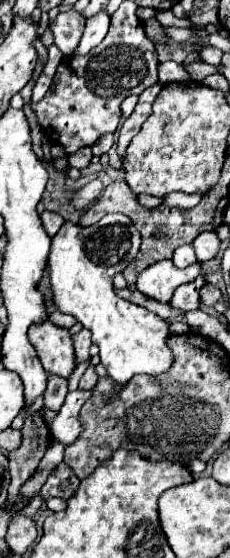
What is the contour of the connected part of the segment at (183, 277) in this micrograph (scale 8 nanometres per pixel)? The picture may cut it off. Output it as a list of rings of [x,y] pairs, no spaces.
[[[157,261],[153,267],[147,267],[137,277],[135,287],[145,297],[151,297],[159,303],[167,303],[173,297],[173,291],[183,283],[191,283],[199,275],[199,271],[199,263],[185,269],[177,269],[173,261]]]

